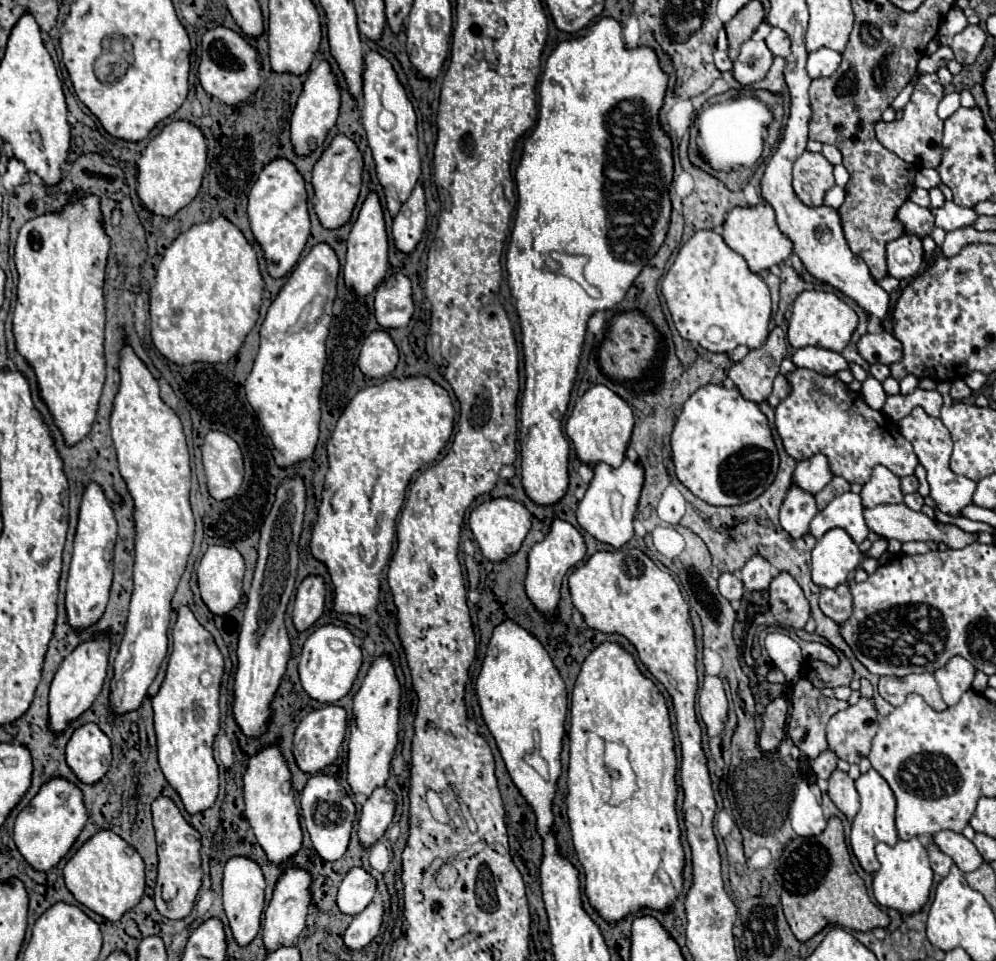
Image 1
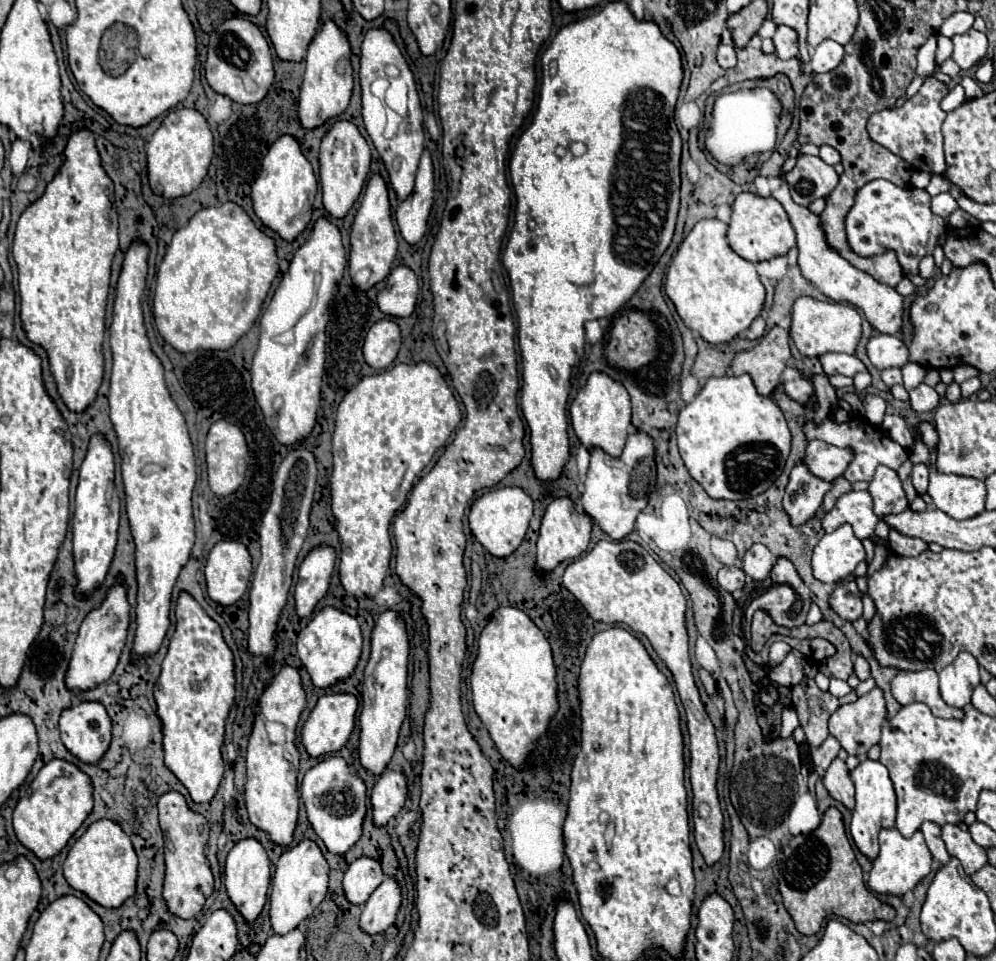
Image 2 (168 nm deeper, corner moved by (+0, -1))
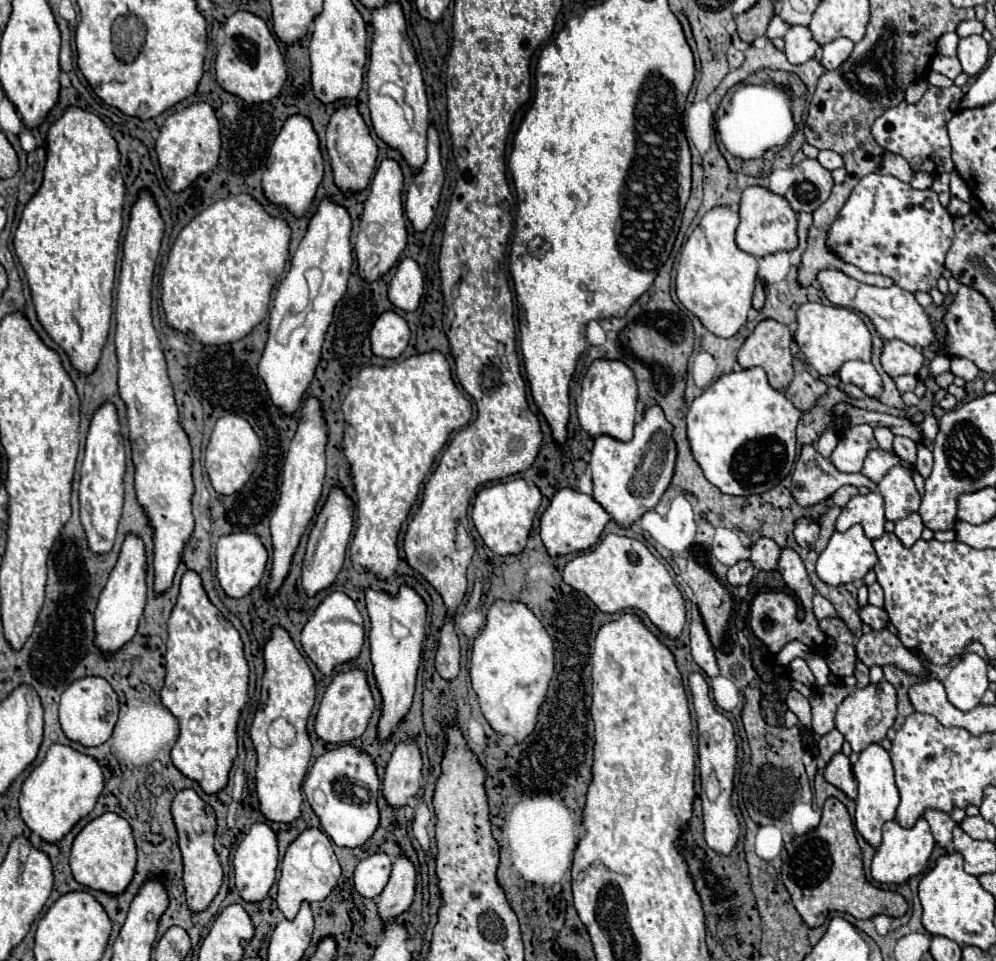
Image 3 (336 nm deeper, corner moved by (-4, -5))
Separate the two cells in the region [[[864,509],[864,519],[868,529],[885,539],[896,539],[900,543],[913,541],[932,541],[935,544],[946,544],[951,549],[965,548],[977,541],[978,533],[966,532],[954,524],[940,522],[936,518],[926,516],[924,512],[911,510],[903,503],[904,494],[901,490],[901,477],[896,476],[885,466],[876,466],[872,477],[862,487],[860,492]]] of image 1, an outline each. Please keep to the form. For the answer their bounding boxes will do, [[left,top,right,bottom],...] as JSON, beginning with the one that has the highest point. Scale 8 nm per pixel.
[[860,466,905,509],[864,504,978,549]]

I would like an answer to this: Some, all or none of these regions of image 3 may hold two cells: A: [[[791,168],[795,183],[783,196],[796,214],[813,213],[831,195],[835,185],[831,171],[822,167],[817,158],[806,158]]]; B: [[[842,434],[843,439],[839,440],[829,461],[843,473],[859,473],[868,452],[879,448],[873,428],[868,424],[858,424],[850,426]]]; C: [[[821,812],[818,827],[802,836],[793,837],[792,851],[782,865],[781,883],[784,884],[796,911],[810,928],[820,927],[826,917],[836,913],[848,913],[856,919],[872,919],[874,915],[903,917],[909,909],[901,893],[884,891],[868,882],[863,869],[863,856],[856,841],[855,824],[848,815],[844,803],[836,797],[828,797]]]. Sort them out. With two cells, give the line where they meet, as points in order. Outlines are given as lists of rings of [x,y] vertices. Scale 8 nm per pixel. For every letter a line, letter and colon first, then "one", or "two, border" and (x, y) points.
A: one
B: one
C: one

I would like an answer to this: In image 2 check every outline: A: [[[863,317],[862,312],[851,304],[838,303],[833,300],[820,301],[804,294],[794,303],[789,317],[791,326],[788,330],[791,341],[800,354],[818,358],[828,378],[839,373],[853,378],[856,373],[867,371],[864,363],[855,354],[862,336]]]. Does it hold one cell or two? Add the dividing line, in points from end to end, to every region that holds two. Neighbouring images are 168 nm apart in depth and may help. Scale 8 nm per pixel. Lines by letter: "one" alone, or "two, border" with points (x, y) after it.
A: two, border (854, 354), (829, 351), (817, 357)

